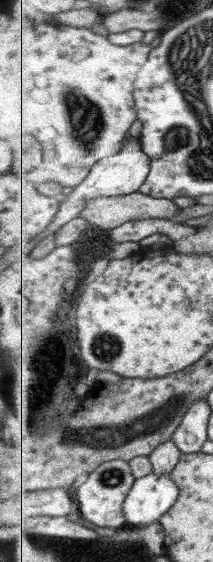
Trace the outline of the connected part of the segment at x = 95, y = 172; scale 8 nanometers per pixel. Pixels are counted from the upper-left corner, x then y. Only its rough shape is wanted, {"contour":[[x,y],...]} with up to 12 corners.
{"contour":[[139,138],[99,160],[62,196],[43,241],[82,217],[91,199],[140,192],[149,155]]}

